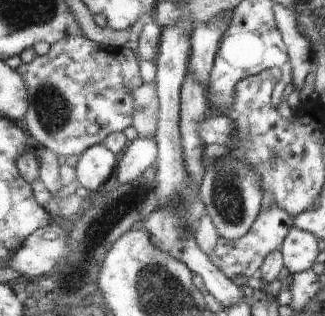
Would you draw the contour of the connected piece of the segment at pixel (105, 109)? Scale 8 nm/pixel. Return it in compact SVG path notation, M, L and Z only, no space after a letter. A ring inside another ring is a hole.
M85 35L62 39L52 45L44 56L36 56L30 64L17 69L25 80L29 106L23 123L36 145L52 150L57 156L81 156L90 146L103 143L111 133L124 132L133 124L134 93L141 88L138 60L132 50L103 46Z

